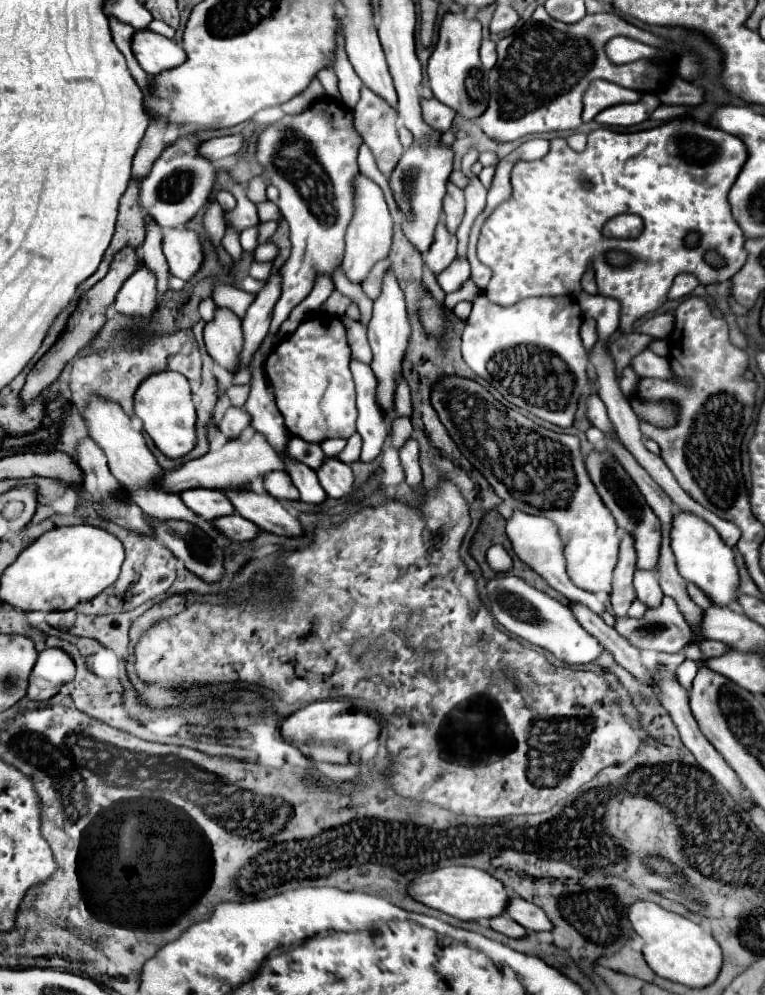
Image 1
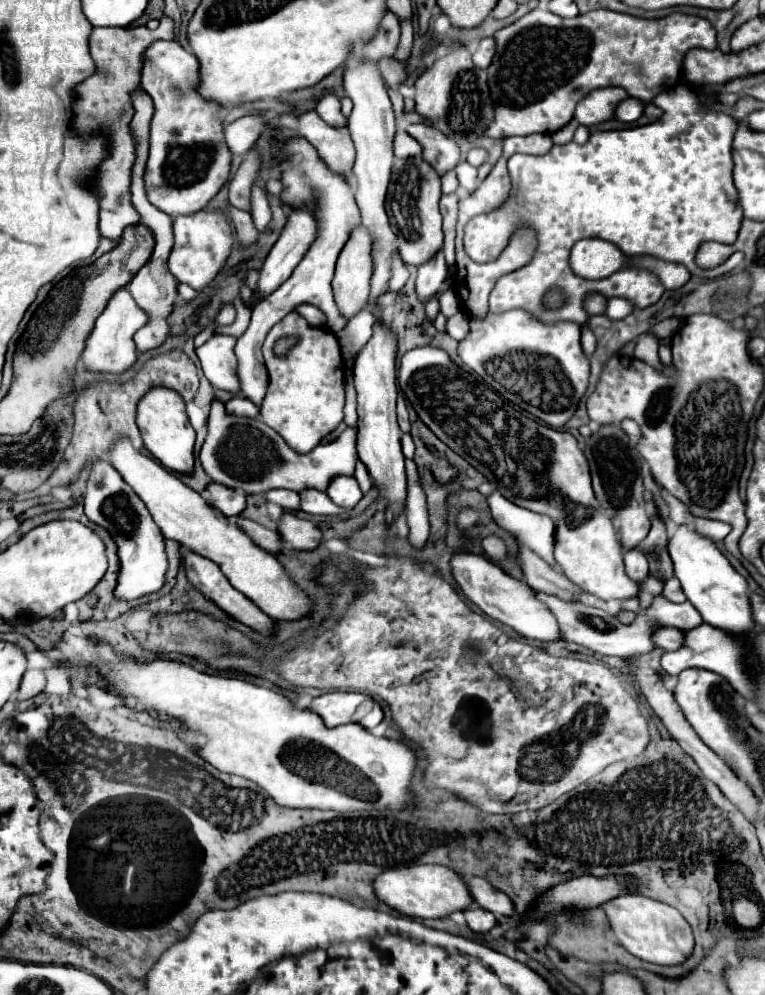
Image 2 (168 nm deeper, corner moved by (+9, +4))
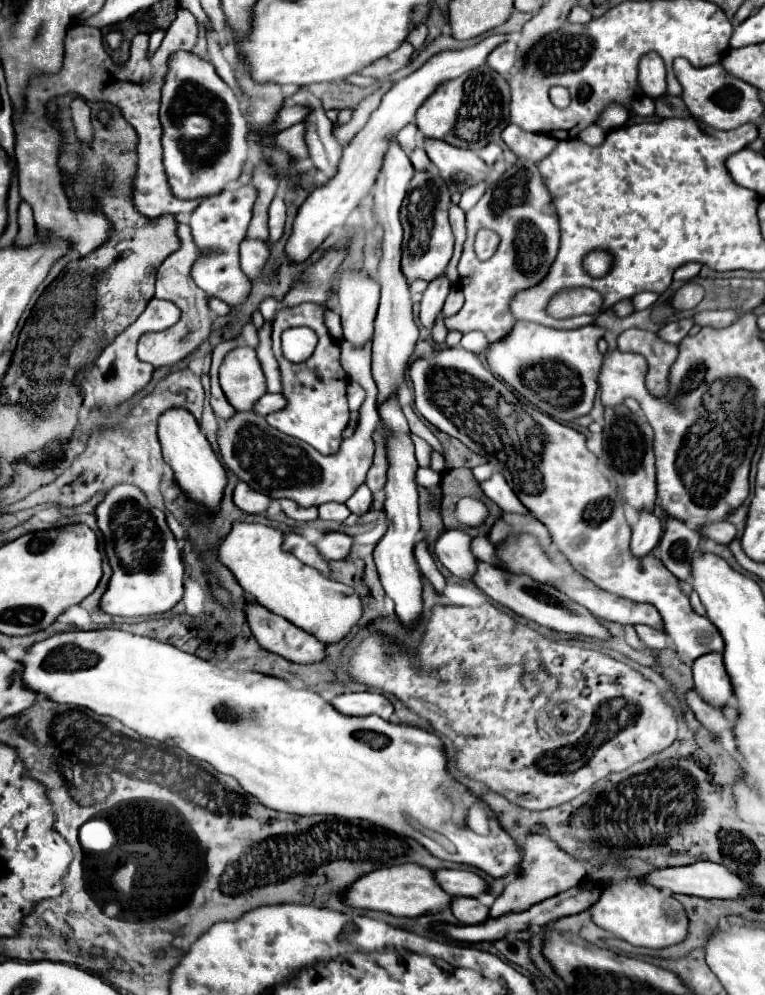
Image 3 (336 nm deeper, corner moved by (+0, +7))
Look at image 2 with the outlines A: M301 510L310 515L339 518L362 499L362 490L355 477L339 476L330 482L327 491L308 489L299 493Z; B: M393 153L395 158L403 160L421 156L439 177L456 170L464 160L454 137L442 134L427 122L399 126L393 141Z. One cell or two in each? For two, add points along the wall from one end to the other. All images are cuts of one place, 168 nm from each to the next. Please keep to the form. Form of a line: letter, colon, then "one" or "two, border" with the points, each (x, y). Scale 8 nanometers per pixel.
A: two, border (325, 491), (327, 496), (336, 505), (345, 508)
B: two, border (404, 127), (419, 144), (421, 155)

